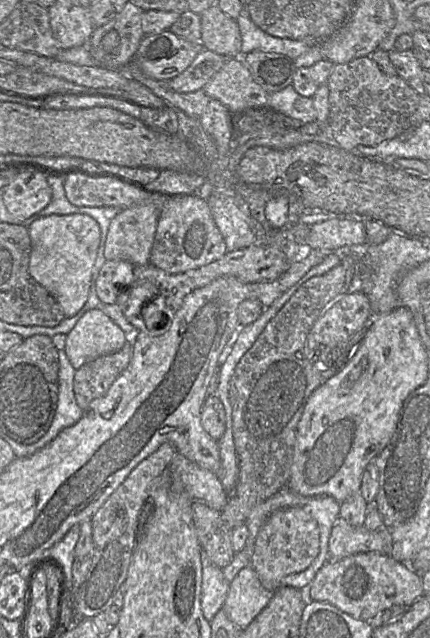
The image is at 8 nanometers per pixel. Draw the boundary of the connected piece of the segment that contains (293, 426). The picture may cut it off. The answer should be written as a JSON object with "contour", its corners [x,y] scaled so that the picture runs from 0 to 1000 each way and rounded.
{"contour":[[[814,398],[793,401],[791,412],[760,428],[707,444],[642,495],[619,509],[584,545],[553,567],[533,600],[533,629],[540,636],[542,688],[553,718],[556,748],[542,771],[514,799],[498,799],[474,787],[447,787],[447,817],[467,868],[507,890],[521,892],[542,876],[537,854],[542,832],[570,818],[605,787],[667,762],[681,724],[693,661],[726,614],[777,589],[793,577],[737,569],[709,560],[709,538],[719,519],[756,483],[788,464],[819,455],[823,406]]]}

